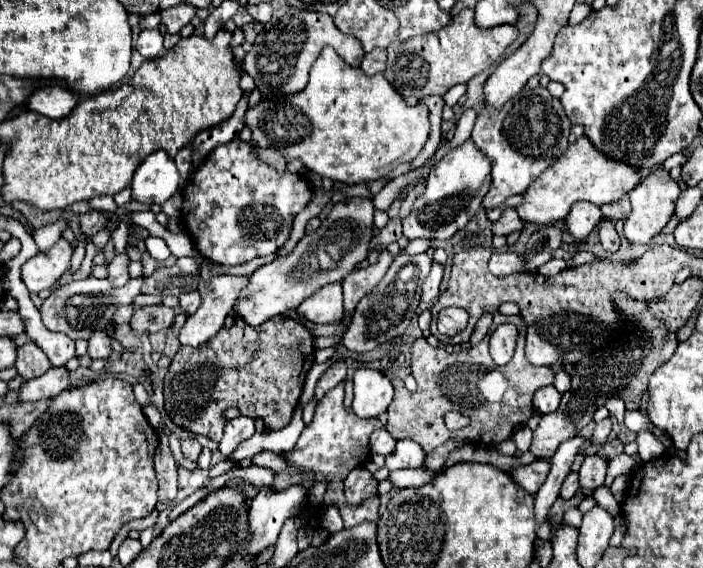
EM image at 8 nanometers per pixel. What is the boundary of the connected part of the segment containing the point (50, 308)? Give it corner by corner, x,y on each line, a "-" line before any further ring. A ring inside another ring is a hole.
145,276
131,278
123,288
113,288
107,280
97,278
85,278
85,280
73,280
61,288
57,288
49,298
43,300
41,316
43,324
53,332
63,332
69,338
89,338
95,330
105,330
107,322
113,320
113,312
117,306
131,304
137,294
141,294

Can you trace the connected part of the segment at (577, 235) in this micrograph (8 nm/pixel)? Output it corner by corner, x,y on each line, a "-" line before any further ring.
577,202
573,204
569,216
567,216
567,226
569,232
573,234
575,240
583,240
601,220
601,210
599,206
591,204
591,202

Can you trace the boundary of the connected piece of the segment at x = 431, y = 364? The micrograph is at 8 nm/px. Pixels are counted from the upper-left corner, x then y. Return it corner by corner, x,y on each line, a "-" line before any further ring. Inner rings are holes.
493,312
493,324
487,336
467,352
445,352
443,348
433,348
425,338
419,338
411,346
411,374
417,380
417,390
407,392
405,386
395,386
395,398
387,408
387,430
395,440
413,440
425,452
433,452
445,440
455,438
459,444
465,442
485,442
497,444
513,434
513,430
525,424
535,408
533,394
543,386
551,386
555,380
555,372
549,366
531,366
525,358
525,336
527,326
521,316
505,316
501,312
-
503,322
511,322
519,328
519,340
513,360
507,366
497,366
489,356
489,336
493,328
-
449,410
457,410
471,418
467,428
457,432
447,430
443,422
443,414

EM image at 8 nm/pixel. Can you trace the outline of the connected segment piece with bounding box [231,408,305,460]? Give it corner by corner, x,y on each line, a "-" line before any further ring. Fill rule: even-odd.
301,408
295,410
291,424
287,424
283,430
275,430
271,434
253,434
249,440
241,442
237,446
237,450
233,452
231,460
243,460
243,458
251,458
257,452
263,450
273,450
277,454
287,454
291,450
295,450
295,444
303,432
305,424
301,420

